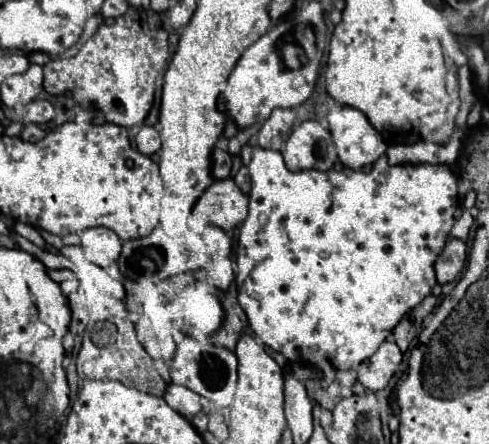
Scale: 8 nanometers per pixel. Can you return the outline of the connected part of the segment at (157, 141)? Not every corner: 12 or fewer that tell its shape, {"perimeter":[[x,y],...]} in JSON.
{"perimeter":[[142,125],[136,135],[138,151],[158,153],[162,147],[158,129]]}

